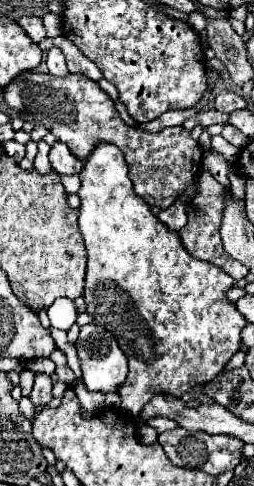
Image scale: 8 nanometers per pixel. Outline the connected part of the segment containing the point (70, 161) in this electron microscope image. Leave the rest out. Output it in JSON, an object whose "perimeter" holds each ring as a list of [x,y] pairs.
{"perimeter":[[[56,141],[50,147],[50,163],[58,175],[76,175],[84,167],[84,163],[78,157],[74,157],[70,149],[60,141]]]}

